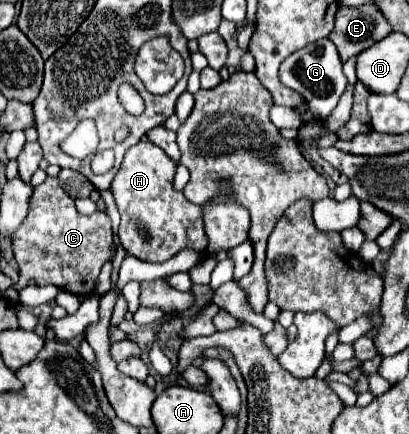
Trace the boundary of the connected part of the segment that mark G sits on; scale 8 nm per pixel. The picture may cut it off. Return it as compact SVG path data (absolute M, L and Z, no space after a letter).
M321 38L317 42L307 44L305 48L297 50L297 52L289 54L279 66L279 80L287 88L297 90L301 96L305 96L307 106L315 118L325 118L327 114L331 114L331 110L337 106L337 102L347 86L347 78L341 72L341 60L339 60L337 48L329 38Z

